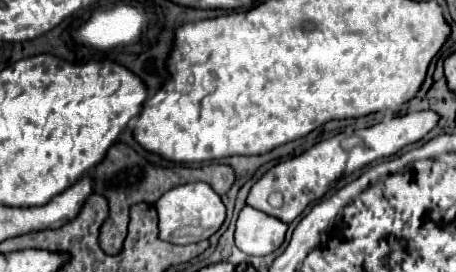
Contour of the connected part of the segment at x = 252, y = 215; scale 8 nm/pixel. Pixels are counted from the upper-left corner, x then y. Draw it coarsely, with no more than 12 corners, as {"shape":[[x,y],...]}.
{"shape":[[245,205],[235,243],[247,255],[269,255],[287,225]]}

